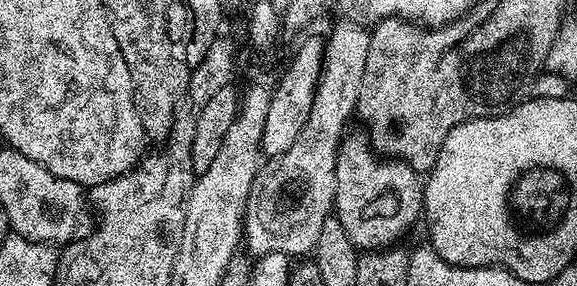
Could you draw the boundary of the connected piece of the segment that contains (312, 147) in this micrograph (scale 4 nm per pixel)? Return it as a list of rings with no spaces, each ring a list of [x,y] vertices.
[[[341,19],[340,24],[336,24],[332,28],[332,33],[326,36],[324,40],[324,65],[320,71],[320,81],[316,83],[316,93],[314,94],[314,104],[310,106],[310,118],[306,118],[306,126],[302,126],[302,134],[298,134],[298,138],[294,142],[294,146],[290,146],[290,150],[286,150],[286,154],[281,156],[271,157],[267,162],[261,163],[260,172],[252,179],[252,185],[250,186],[250,198],[248,199],[248,205],[244,211],[244,230],[242,233],[243,239],[248,242],[247,251],[251,253],[253,257],[259,258],[270,254],[271,252],[281,252],[286,254],[289,258],[304,258],[304,256],[313,251],[318,242],[318,234],[322,230],[322,222],[326,222],[326,218],[333,215],[334,205],[336,202],[336,183],[334,182],[334,166],[336,165],[336,155],[338,154],[338,146],[341,140],[346,135],[346,129],[349,127],[348,119],[353,119],[356,111],[356,103],[358,102],[358,86],[360,85],[360,79],[362,78],[362,70],[366,66],[366,54],[370,50],[370,38],[372,37],[371,31],[363,24],[356,24],[353,20]]]

